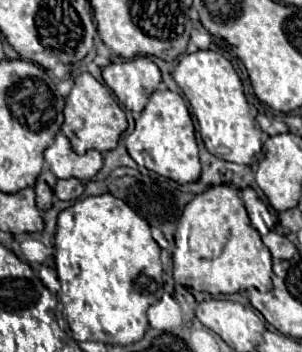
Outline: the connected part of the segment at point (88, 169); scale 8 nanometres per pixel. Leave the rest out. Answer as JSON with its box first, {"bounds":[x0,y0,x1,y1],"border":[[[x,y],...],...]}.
{"bounds":[45,134,103,180],"border":[[[57,134],[55,142],[45,150],[45,162],[57,178],[79,178],[91,180],[103,166],[103,156],[97,150],[75,154],[69,140]]]}

